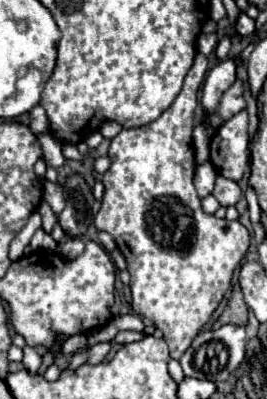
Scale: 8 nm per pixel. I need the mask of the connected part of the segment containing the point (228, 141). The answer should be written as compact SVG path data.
M237 112L229 118L211 138L211 164L213 168L235 182L239 182L249 168L249 114Z

